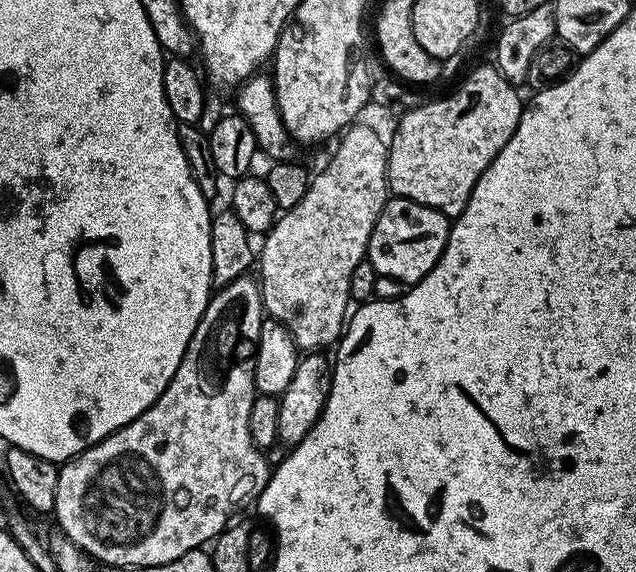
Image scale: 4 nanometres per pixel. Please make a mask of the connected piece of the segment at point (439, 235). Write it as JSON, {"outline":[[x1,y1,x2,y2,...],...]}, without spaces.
{"outline":[[387,198,366,246,366,259,378,276,392,277,403,285,419,283,444,253,450,224,451,220,444,213,428,205,420,205,411,199]]}

